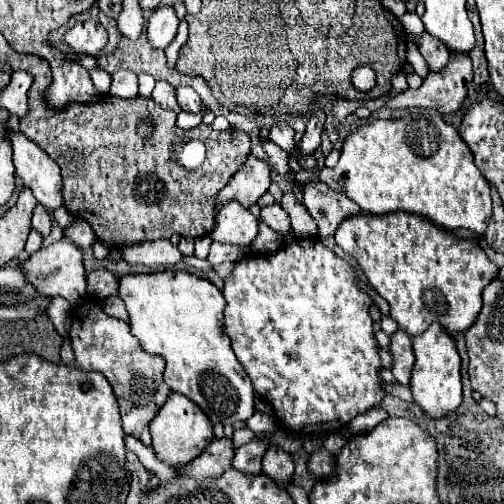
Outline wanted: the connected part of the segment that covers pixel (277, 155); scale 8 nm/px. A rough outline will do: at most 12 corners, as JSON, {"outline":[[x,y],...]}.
{"outline":[[262,139],[268,163],[284,179],[288,177],[288,153],[278,145]]}

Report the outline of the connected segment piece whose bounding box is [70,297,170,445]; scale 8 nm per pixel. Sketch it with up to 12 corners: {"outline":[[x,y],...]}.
{"outline":[[94,297],[74,305],[76,367],[112,385],[124,433],[152,445],[162,357]]}

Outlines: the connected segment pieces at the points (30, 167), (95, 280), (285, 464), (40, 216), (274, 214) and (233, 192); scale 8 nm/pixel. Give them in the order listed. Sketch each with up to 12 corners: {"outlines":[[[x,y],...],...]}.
{"outlines":[[[10,131],[16,175],[48,211],[62,207],[58,163]],[[106,269],[86,275],[88,293],[106,299],[118,293],[118,277]],[[270,445],[262,471],[284,489],[294,471],[290,453]],[[42,205],[36,207],[32,227],[48,237],[50,217]],[[280,203],[262,207],[262,221],[280,235],[290,233],[290,217]],[[250,155],[218,193],[250,207],[270,187],[270,165]]]}

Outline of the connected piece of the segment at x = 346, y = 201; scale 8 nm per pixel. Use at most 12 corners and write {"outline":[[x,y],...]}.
{"outline":[[306,181],[302,197],[318,237],[334,235],[360,213],[350,197],[322,181]]}

